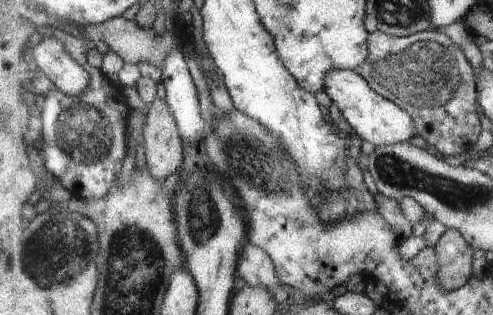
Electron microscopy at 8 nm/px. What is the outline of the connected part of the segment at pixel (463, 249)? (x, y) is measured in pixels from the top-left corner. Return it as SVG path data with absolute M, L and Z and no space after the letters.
M449 228L436 246L440 277L449 290L459 290L473 279L473 257L476 250L454 228Z

